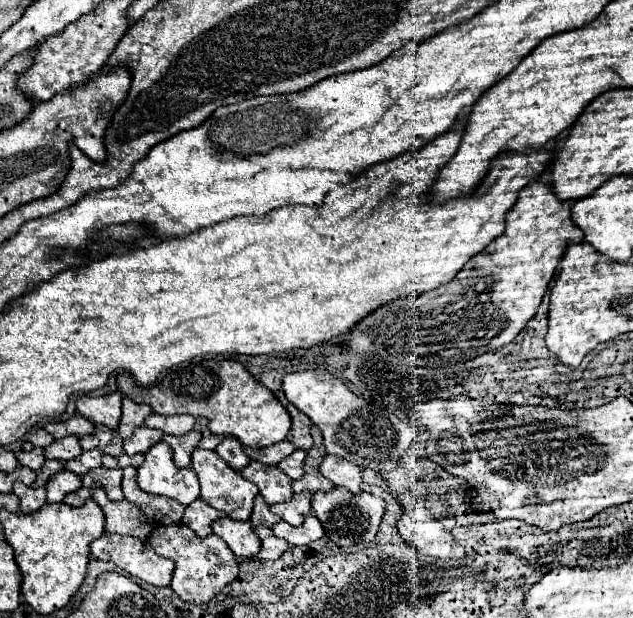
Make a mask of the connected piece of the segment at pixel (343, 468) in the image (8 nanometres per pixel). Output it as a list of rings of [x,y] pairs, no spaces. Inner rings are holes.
[[[326,455],[322,465],[320,465],[320,471],[334,485],[342,485],[352,493],[360,493],[362,473],[360,473],[358,465],[346,461],[346,459],[340,459],[336,455]]]

